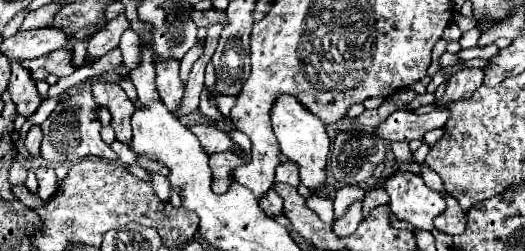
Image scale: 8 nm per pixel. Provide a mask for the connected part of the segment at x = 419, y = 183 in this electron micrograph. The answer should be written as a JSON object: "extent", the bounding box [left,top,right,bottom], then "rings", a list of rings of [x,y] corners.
{"extent":[386,174,446,230],"rings":[[[394,174],[386,182],[390,208],[398,220],[414,224],[418,230],[432,230],[434,218],[444,212],[446,200],[430,190],[416,174]]]}

